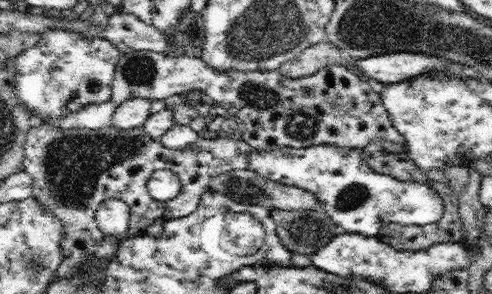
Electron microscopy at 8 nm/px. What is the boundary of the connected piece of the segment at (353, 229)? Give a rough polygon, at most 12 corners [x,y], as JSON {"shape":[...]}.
{"shape":[[254,149],[248,168],[310,191],[344,232],[440,222],[424,182],[374,171],[362,149]]}

